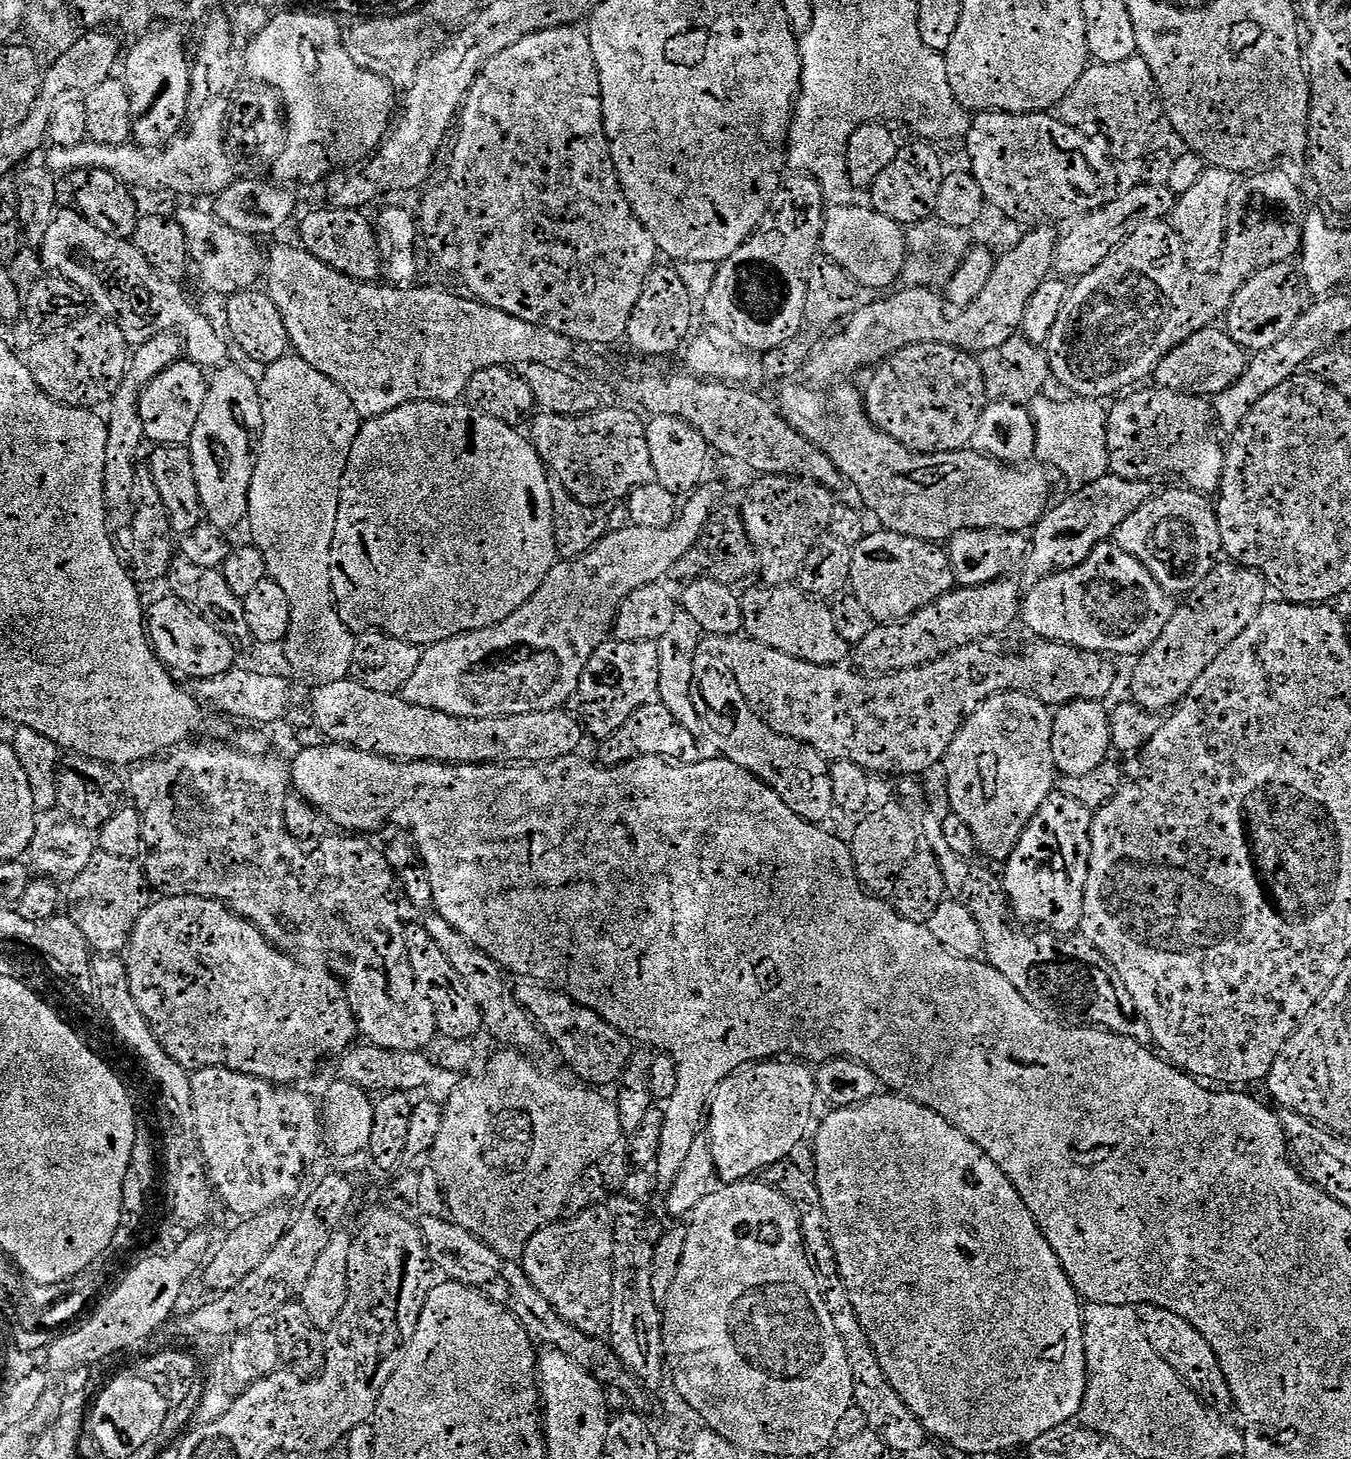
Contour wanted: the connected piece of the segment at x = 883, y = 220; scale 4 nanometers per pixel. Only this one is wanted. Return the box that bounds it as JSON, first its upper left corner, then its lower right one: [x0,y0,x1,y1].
[818,203,905,288]

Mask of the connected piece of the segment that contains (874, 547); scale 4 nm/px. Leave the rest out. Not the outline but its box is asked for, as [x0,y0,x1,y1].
[847,530,954,622]

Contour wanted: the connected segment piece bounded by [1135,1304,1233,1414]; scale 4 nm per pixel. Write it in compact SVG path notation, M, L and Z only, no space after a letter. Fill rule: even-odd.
M1137 1304L1135 1310L1142 1334L1146 1334L1146 1342L1154 1346L1162 1362L1166 1362L1183 1378L1190 1391L1200 1398L1201 1404L1216 1414L1224 1414L1220 1412L1231 1409L1233 1402L1230 1386L1222 1374L1222 1366L1216 1360L1210 1342L1206 1342L1206 1338L1202 1338L1202 1334L1198 1334L1198 1330L1194 1330L1186 1318L1174 1314L1174 1310L1153 1304Z

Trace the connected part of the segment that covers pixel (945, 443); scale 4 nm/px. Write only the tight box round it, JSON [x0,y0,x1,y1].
[862,338,986,452]

